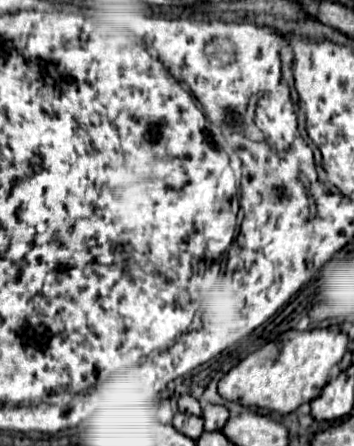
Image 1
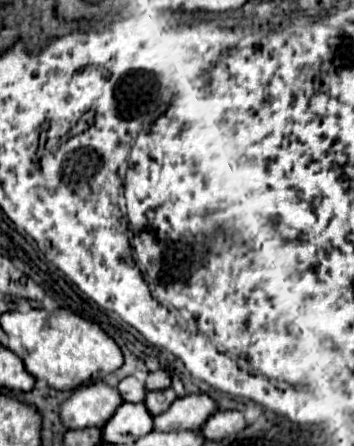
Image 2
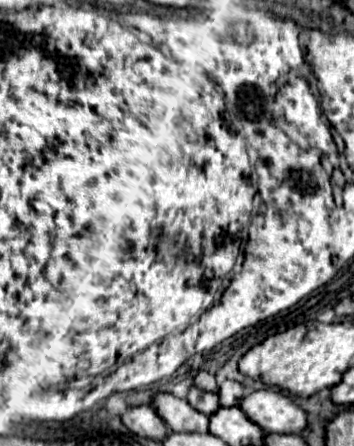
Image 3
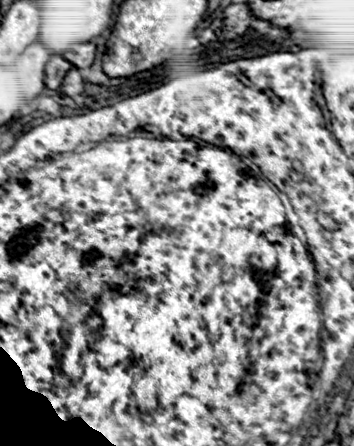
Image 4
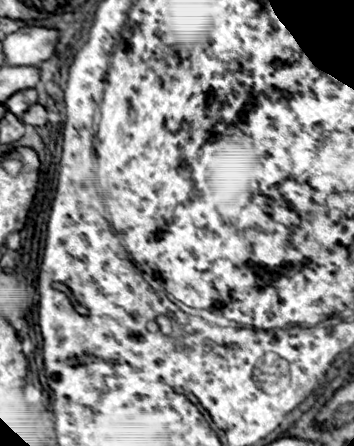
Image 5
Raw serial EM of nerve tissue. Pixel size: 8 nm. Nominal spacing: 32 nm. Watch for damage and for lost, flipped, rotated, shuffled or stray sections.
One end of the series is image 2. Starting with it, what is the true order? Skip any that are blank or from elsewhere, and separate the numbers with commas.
2, 3, 1, 4, 5

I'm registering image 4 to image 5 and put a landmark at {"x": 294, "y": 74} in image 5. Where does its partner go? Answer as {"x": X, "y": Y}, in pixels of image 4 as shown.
{"x": 75, "y": 349}

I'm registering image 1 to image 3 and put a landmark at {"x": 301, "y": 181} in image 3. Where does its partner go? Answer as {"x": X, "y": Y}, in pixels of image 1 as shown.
{"x": 279, "y": 191}

